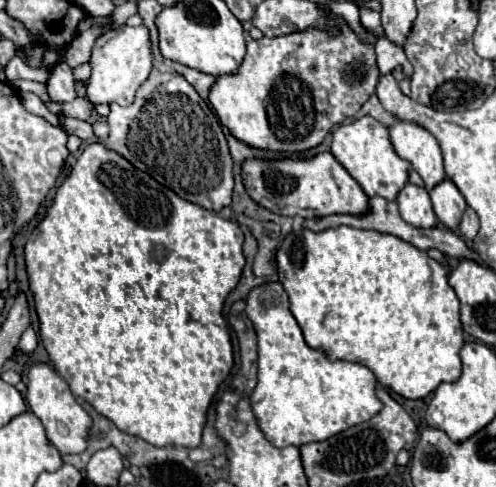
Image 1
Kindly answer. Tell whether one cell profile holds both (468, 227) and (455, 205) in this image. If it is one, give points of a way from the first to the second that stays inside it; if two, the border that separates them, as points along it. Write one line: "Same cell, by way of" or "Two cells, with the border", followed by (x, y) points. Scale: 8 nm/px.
Two cells, with the border (459, 233), (459, 223), (462, 221), (462, 216), (464, 215), (466, 208), (468, 207)

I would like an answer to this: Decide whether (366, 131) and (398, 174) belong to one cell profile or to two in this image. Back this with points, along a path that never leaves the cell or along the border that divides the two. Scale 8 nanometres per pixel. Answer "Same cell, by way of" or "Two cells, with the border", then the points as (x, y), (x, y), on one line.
Same cell, by way of (394, 177)

